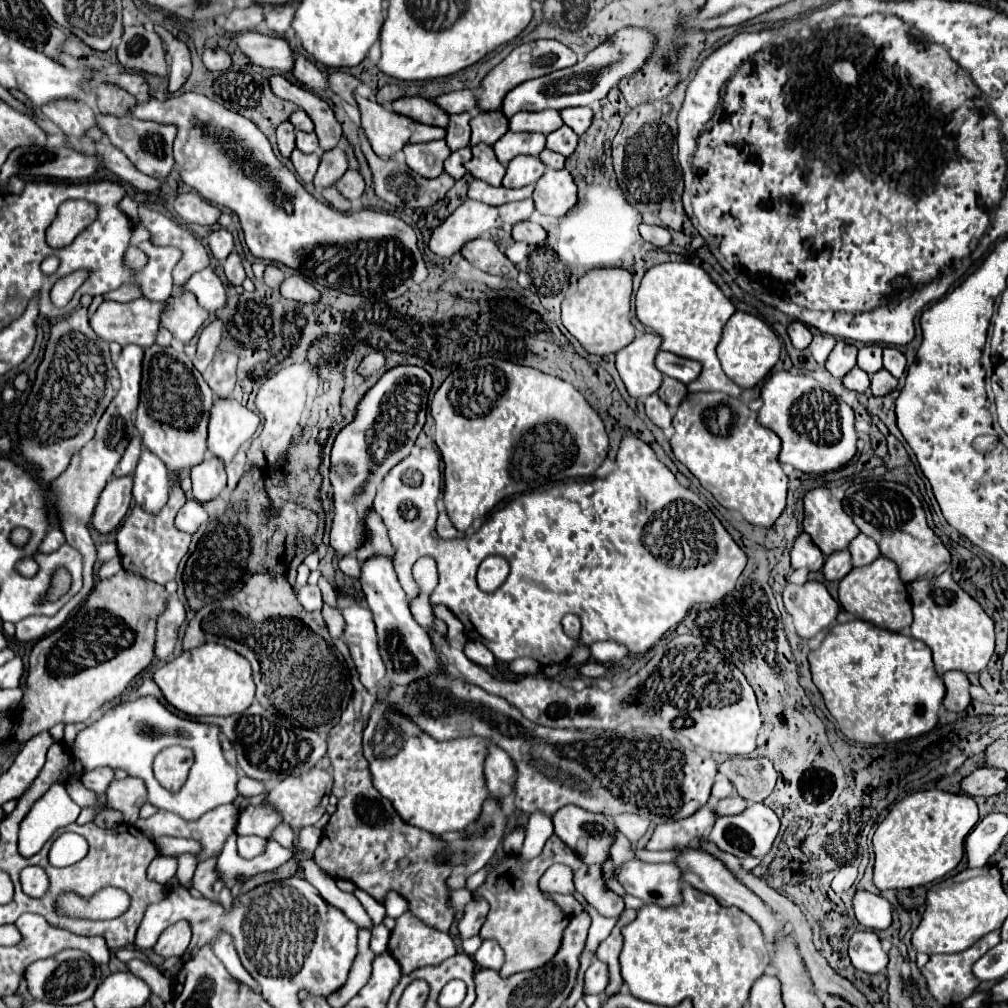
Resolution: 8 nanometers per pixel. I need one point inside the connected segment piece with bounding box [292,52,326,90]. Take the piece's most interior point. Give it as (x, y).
(304, 70)

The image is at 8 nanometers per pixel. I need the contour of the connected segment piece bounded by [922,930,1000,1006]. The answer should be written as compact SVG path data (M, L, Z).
M994 930L990 934L986 934L984 938L980 938L974 946L970 946L964 952L958 954L934 954L930 956L930 962L922 968L922 974L928 982L928 992L942 1004L942 1006L952 1006L952 1004L960 1004L964 998L968 998L970 994L976 992L980 980L972 974L972 966L978 958L984 956L984 952L988 952L990 948L994 948L1000 942L1000 930Z

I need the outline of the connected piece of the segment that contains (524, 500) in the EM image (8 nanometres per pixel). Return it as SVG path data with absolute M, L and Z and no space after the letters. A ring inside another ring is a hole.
M626 436L622 442L620 442L620 450L618 450L618 468L606 476L606 478L592 478L592 480L575 480L568 479L558 484L552 484L544 488L538 488L538 490L531 490L525 492L525 494L519 494L510 499L510 502L498 510L494 510L488 520L482 524L480 528L480 538L478 538L478 532L472 534L470 538L452 538L452 540L444 540L436 534L436 518L438 518L438 508L436 508L436 500L438 500L438 494L440 494L440 484L442 484L442 472L440 472L440 454L434 452L434 450L416 450L412 452L408 458L404 458L400 464L396 464L388 474L386 478L382 480L382 486L374 498L374 510L376 514L380 514L384 526L388 528L388 536L396 548L396 558L394 558L394 570L396 570L397 578L406 593L409 600L416 598L419 594L419 588L415 583L412 576L412 566L414 566L414 560L422 558L422 556L430 556L436 560L436 566L438 566L438 586L434 588L434 592L430 594L430 602L432 606L436 604L444 604L448 606L456 618L460 618L460 622L464 624L464 632L470 640L480 640L484 642L484 646L496 656L496 660L500 662L512 662L516 658L532 658L536 660L540 666L548 666L548 664L560 664L568 658L568 654L572 652L574 648L574 640L568 638L564 634L564 628L562 628L562 618L566 614L576 614L580 620L582 620L582 638L584 638L584 644L594 644L598 640L616 640L616 642L622 642L628 646L630 652L638 654L638 652L646 652L650 650L672 626L676 626L684 616L686 612L690 610L690 606L694 604L700 604L700 602L716 602L720 598L724 598L728 592L734 590L734 584L738 580L738 576L742 574L744 566L746 566L746 554L742 552L742 548L732 540L732 536L726 532L726 528L718 522L718 518L712 514L712 510L706 506L706 502L694 494L692 490L688 488L682 488L674 474L656 458L654 450L642 442L640 438L636 436ZM644 528L650 528L650 548L646 546L644 542ZM492 554L500 554L508 560L510 564L510 574L506 578L506 582L494 590L494 592L482 592L476 584L476 568L482 564L482 560L486 556L492 556Z

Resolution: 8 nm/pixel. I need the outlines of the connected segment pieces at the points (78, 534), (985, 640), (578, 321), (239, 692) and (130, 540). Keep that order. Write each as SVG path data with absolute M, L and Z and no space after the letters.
M124 346L122 348L122 354L120 354L120 360L116 362L116 369L119 373L120 390L116 394L116 398L110 402L110 406L106 408L106 412L102 414L100 422L98 422L98 428L96 428L96 436L72 458L70 466L56 478L52 480L50 484L50 492L52 492L52 498L56 500L58 504L58 510L60 510L60 520L62 520L62 532L66 536L66 542L70 546L74 546L82 558L84 558L84 586L82 590L70 598L70 602L54 616L44 616L44 636L54 632L64 620L66 616L90 594L90 590L94 588L94 562L96 562L96 544L94 540L90 538L90 532L88 532L88 522L92 518L92 512L96 508L96 502L98 502L98 496L100 496L100 490L104 490L104 486L108 484L108 480L112 478L114 474L114 468L116 464L120 462L128 442L130 442L130 434L132 434L132 428L134 428L134 422L132 422L132 414L138 406L138 396L140 396L140 380L142 380L142 360L144 360L144 348L140 346Z
M950 570L932 580L914 580L906 588L914 614L914 622L910 626L912 636L922 640L932 650L938 676L948 670L972 674L986 668L994 654L994 622L988 618L982 606L952 580Z
M596 268L578 280L578 288L572 296L562 302L562 324L566 330L584 346L590 354L616 354L634 340L636 328L630 320L630 296L632 296L632 274L624 268Z
M206 642L194 650L182 652L154 672L166 700L188 716L232 716L244 712L254 700L252 670L246 658L216 642Z
M170 474L170 482L172 482L170 498L168 498L168 504L162 508L162 512L158 516L150 516L144 510L140 510L138 506L134 506L132 514L122 522L122 526L116 534L116 546L120 550L122 566L126 570L130 570L134 574L140 574L140 576L144 576L152 582L158 582L162 586L176 578L178 564L180 564L180 560L184 558L184 554L188 552L188 546L190 546L190 536L176 530L176 526L174 526L174 518L186 502L184 492L174 482L174 478L176 478L176 474Z

